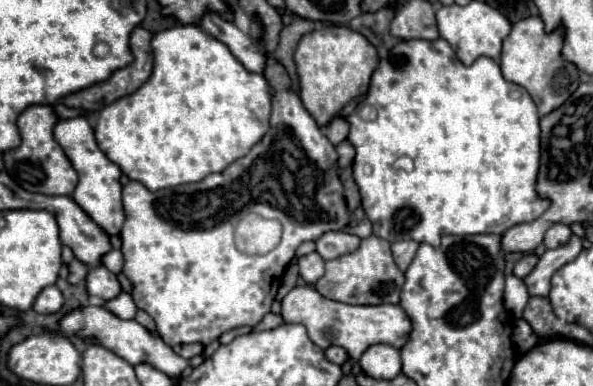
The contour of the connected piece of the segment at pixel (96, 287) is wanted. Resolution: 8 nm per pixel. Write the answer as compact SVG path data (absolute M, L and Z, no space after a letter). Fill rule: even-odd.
M92 267L86 275L86 289L88 289L88 295L90 297L100 297L104 301L110 301L114 299L122 287L116 279L116 275L112 271L108 271L106 267Z

